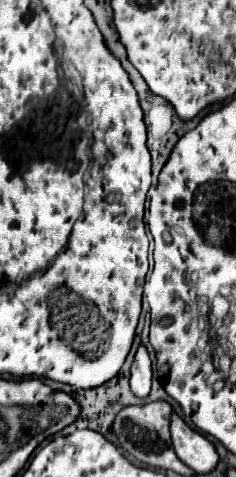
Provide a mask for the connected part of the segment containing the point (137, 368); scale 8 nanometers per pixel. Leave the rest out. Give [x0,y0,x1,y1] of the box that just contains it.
[130,346,152,398]

